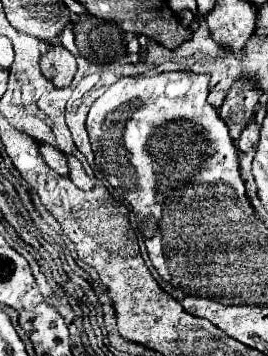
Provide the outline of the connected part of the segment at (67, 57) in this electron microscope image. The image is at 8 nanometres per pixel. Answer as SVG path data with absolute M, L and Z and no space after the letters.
M52 45L50 51L40 59L42 75L54 83L54 87L64 89L72 83L72 77L76 73L76 59L70 51L66 51L60 45Z

